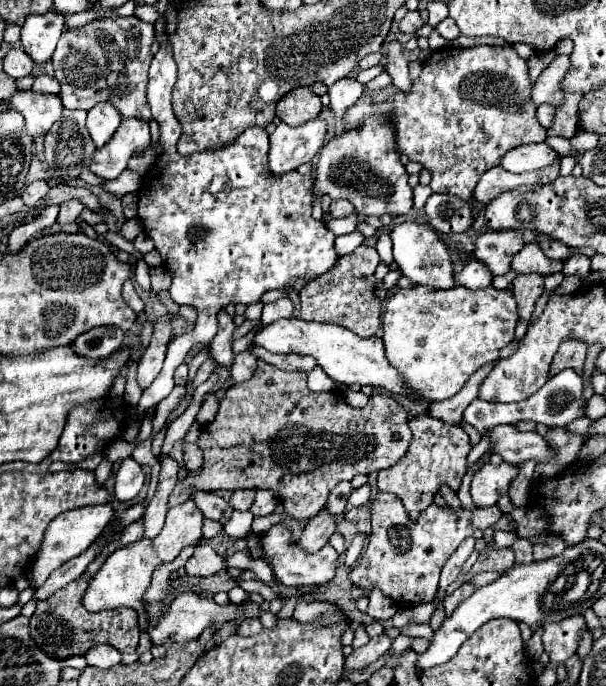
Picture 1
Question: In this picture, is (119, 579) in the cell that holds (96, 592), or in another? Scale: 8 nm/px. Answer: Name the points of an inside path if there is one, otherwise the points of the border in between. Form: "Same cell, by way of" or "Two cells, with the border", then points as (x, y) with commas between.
Same cell, by way of (107, 586)

